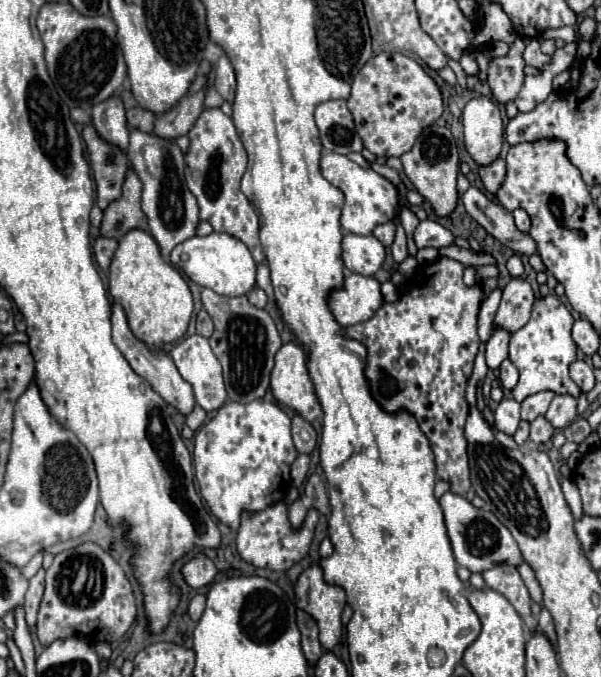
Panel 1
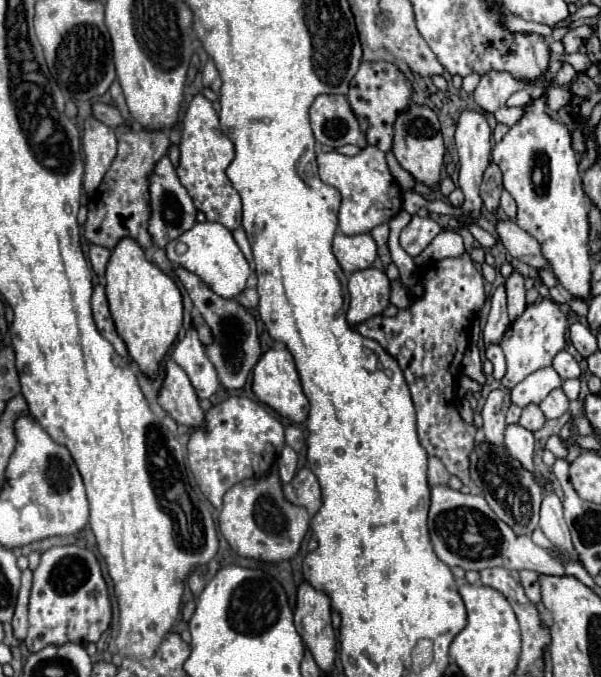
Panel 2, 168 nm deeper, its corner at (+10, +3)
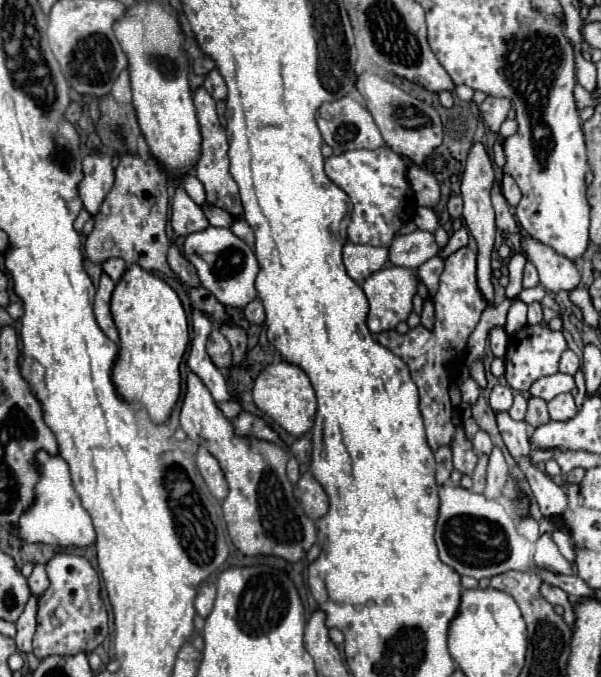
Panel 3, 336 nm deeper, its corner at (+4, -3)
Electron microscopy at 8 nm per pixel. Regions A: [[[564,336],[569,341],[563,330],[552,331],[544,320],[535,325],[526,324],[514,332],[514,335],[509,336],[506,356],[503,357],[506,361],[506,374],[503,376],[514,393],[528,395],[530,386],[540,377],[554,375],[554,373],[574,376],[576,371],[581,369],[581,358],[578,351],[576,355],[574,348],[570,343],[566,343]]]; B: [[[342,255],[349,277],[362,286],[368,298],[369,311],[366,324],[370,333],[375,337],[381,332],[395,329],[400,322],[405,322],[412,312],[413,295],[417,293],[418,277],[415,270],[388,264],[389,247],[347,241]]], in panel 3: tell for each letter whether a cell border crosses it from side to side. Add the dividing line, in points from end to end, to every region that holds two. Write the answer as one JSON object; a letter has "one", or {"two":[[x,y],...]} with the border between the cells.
{"A":{"two":[[570,347],[560,355],[558,361],[559,372]]},"B":{"two":[[388,264],[372,272],[360,284]]}}

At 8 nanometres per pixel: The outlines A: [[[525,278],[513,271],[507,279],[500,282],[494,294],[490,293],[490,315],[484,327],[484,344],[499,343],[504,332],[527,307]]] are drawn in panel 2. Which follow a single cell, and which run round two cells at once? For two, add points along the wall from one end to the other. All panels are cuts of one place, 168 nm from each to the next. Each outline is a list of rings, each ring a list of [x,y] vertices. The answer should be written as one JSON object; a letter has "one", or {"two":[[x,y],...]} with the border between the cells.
{"A":{"two":[[503,281],[506,293],[507,314],[511,321]]}}

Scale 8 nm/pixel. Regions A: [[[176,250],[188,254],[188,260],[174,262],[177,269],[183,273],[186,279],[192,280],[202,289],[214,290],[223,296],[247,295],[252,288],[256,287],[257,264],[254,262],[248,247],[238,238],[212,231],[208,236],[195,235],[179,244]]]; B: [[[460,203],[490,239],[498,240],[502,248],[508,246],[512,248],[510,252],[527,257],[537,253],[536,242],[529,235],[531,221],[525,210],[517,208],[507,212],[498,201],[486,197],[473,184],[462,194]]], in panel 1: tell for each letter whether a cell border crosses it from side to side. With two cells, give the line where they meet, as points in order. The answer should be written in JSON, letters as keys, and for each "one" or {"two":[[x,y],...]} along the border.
{"A":"one","B":{"two":[[511,212],[515,226],[523,233],[528,234]]}}

